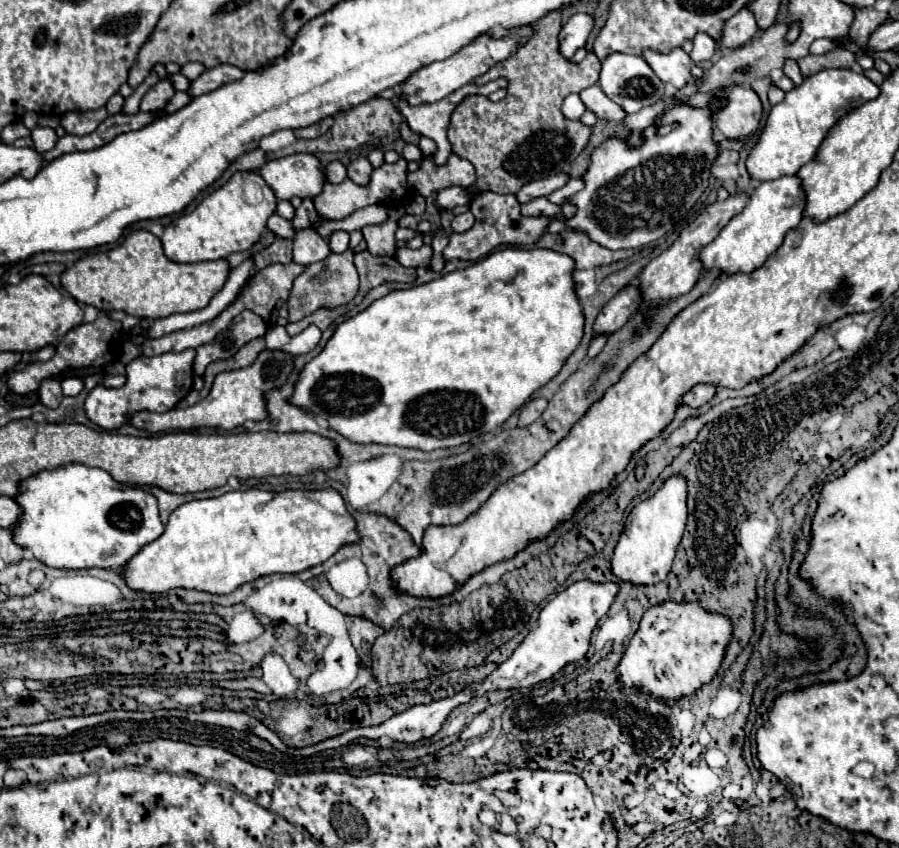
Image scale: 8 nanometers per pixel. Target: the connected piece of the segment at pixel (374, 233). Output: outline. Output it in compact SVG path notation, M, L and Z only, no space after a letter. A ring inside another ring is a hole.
M390 207L390 219L382 225L362 227L364 241L368 243L368 251L372 255L394 255L396 239L394 233L398 229L398 219L404 215L404 207Z

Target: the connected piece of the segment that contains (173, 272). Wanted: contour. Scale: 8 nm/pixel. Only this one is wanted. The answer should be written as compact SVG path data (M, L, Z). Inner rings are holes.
M140 229L140 231L130 233L120 247L115 247L108 252L92 253L80 259L74 267L66 269L60 275L60 283L62 283L64 291L78 303L92 305L102 311L124 311L124 313L136 315L136 317L160 319L160 317L168 317L174 313L192 313L192 311L204 309L208 305L208 301L222 289L222 285L228 279L228 273L230 273L230 267L228 267L226 259L200 261L200 263L188 263L188 265L170 261L162 251L160 239L156 235L152 235L150 231Z

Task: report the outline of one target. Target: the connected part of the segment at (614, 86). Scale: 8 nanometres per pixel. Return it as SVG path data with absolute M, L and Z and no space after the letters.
M612 53L602 61L602 71L600 71L598 85L626 113L636 113L642 107L648 107L648 105L656 103L666 93L666 85L654 75L652 67L640 55L628 55L628 53Z

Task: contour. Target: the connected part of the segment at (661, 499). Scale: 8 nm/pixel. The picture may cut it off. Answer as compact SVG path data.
M672 475L652 497L640 501L630 511L612 557L612 573L618 579L632 581L638 585L656 585L666 579L674 561L676 547L686 529L686 517L688 517L686 483L688 483L686 477Z

